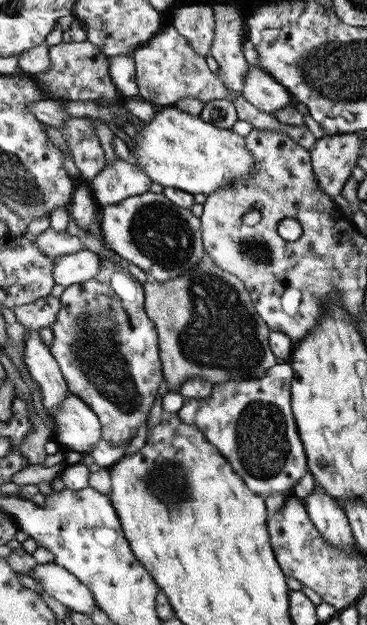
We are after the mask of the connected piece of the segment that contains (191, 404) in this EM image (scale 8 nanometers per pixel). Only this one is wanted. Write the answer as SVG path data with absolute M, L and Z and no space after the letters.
M290 361L276 364L267 375L259 379L216 383L206 399L185 398L183 406L175 413L184 423L196 425L204 432L206 439L216 445L216 449L231 462L233 469L243 477L248 487L264 498L278 493L291 496L294 486L309 468L307 451L298 434L296 419L292 413L290 392L292 378L294 378L294 371Z

